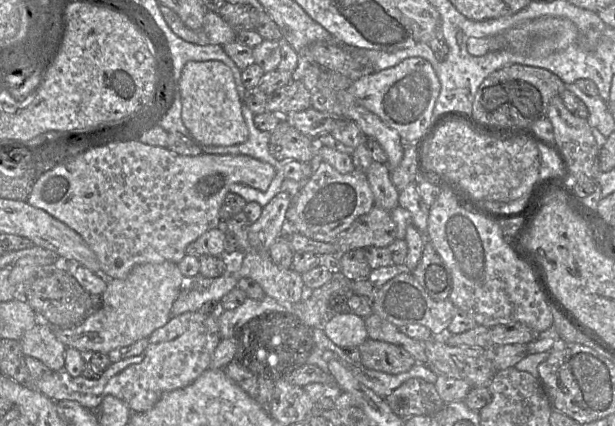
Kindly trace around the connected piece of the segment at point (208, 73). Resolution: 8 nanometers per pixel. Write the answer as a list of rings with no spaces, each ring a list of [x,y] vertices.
[[[188,61],[178,82],[181,119],[200,146],[231,146],[244,143],[249,136],[231,69],[221,61]]]

